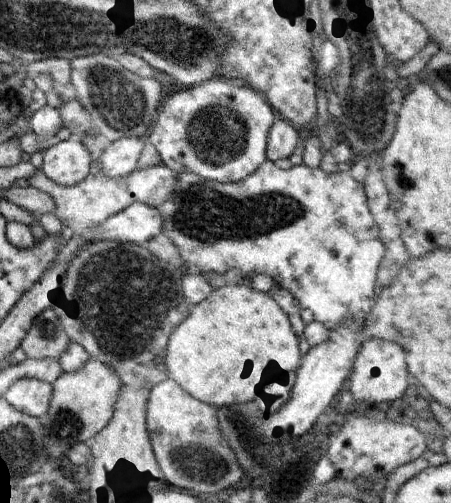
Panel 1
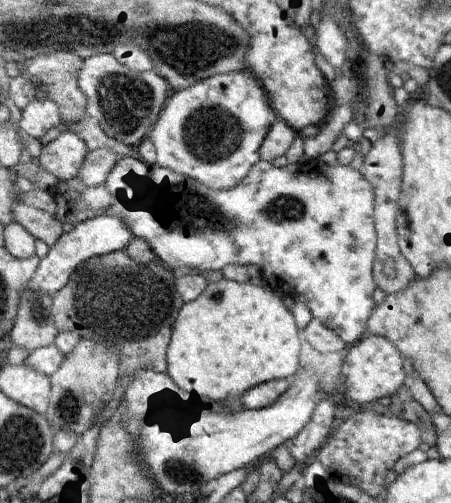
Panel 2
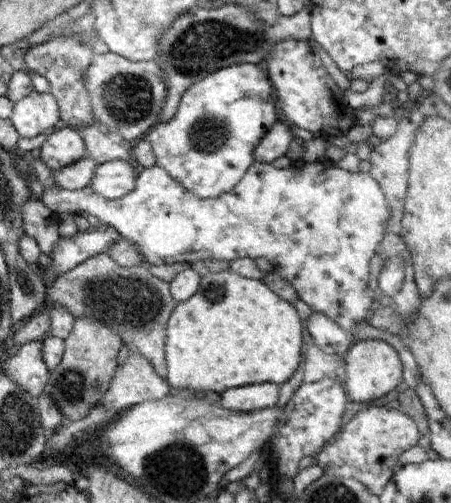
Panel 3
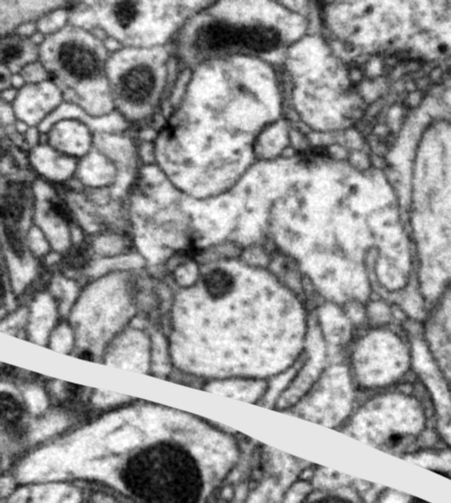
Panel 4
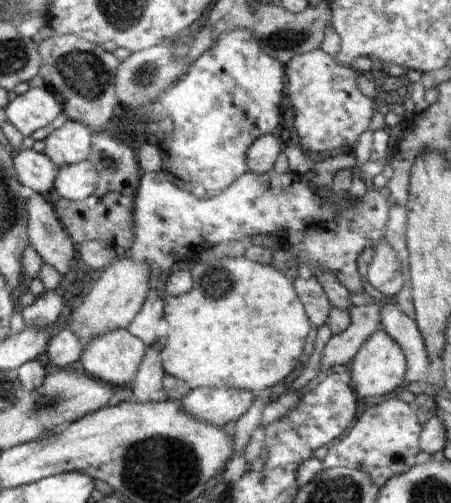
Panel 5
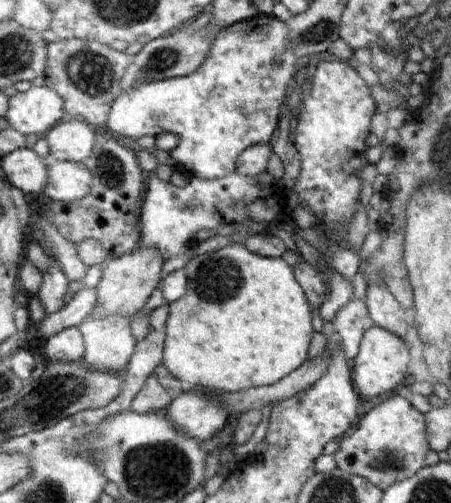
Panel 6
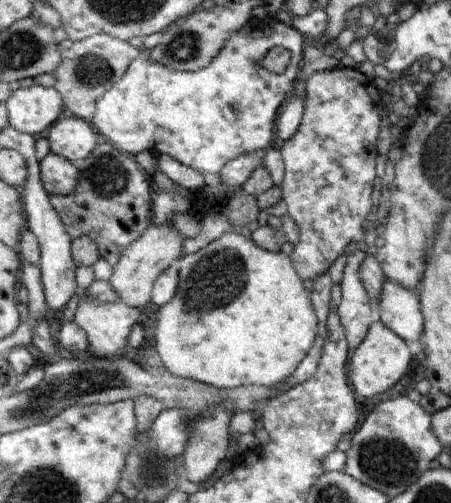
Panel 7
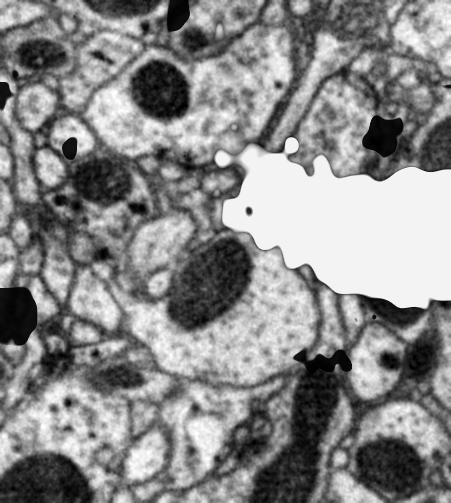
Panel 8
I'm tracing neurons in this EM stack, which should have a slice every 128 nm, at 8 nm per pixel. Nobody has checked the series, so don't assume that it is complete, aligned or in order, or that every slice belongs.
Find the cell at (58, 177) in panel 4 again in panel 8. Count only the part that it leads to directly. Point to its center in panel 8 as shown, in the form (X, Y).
(0, 158)

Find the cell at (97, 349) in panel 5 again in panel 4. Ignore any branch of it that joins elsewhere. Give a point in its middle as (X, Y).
(130, 363)

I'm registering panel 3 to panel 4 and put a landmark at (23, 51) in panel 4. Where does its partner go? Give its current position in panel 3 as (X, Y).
(19, 60)

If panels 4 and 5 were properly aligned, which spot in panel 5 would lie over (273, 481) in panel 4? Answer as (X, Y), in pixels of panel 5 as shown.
(281, 463)

